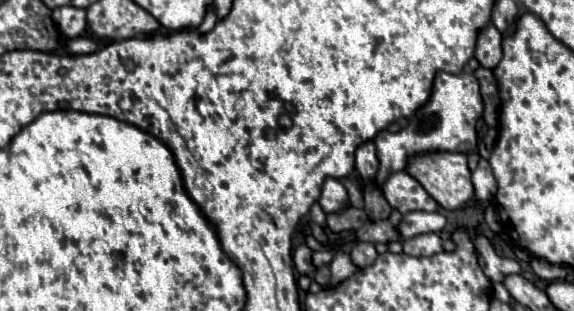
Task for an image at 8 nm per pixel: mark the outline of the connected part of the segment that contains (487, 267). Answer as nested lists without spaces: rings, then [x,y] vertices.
[[[477,235],[477,239],[475,239],[475,249],[477,249],[479,265],[481,265],[483,273],[485,273],[493,283],[501,283],[507,275],[519,273],[517,261],[515,261],[515,267],[513,267],[511,261],[501,259],[501,257],[493,251],[491,243],[489,243],[483,235]]]

